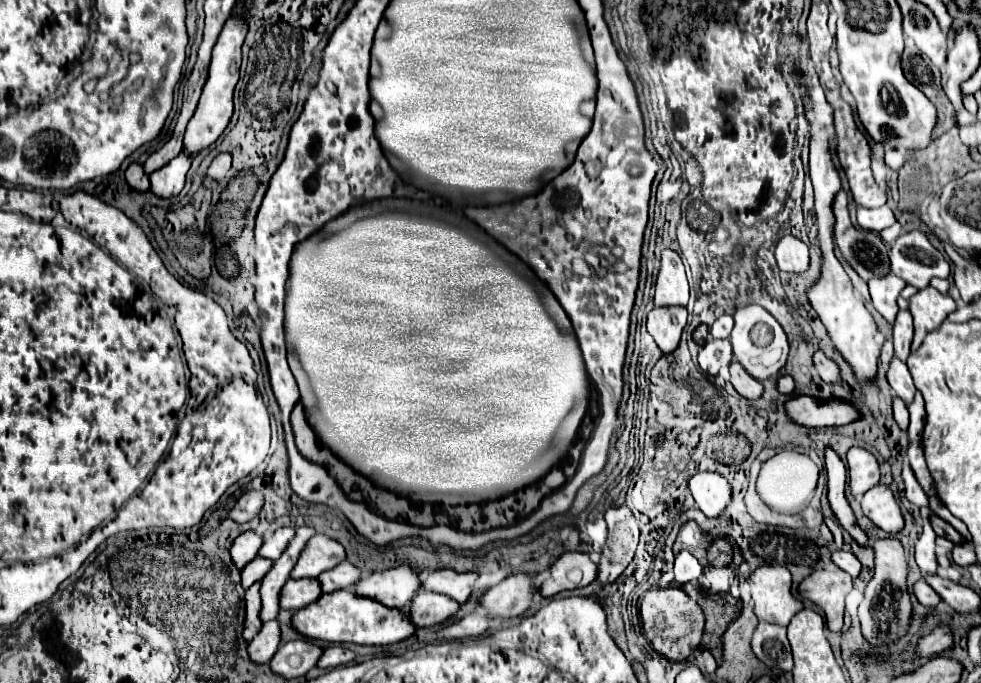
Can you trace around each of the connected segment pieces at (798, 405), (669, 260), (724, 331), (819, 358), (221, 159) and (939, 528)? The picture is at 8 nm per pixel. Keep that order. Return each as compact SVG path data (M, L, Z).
M796 396L796 398L790 398L784 404L784 408L792 422L808 426L808 428L848 424L860 416L854 406L836 398L816 400L812 396Z
M670 248L662 250L654 304L656 306L686 306L688 304L688 280L686 280L684 264L682 264L682 258Z
M724 314L724 316L720 316L720 318L710 326L710 334L712 334L714 338L730 338L732 326L734 326L732 316Z
M820 350L812 356L812 362L814 362L814 368L818 370L818 374L820 374L820 378L822 378L824 382L830 382L830 384L838 382L838 378L840 378L838 366L836 366L832 360L828 360Z
M218 154L218 156L212 160L210 168L208 168L208 176L214 178L214 180L222 180L222 178L228 174L230 164L232 164L232 158L228 158L228 154Z
M930 514L930 524L932 524L932 528L934 528L934 532L938 534L938 536L944 536L944 538L948 538L948 540L952 540L954 544L960 544L960 542L964 542L962 540L962 536L948 524L948 522L944 522L942 518L938 518L936 514Z

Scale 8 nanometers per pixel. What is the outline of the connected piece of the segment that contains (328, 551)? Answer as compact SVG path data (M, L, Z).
M314 534L300 552L300 558L290 578L318 578L318 574L330 570L342 560L346 560L346 552L342 544L338 544L336 540L324 534Z

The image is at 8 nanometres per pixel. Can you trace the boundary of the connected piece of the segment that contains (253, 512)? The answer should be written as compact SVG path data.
M248 490L248 492L244 492L244 494L238 498L238 502L234 504L234 508L228 512L228 518L232 518L232 520L238 522L238 524L244 524L244 522L252 520L254 516L258 516L262 504L264 504L262 492Z

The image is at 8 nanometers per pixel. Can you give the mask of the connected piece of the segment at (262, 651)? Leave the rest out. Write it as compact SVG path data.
M272 620L272 622L266 622L262 624L260 632L248 642L248 654L250 654L250 660L254 664L268 664L274 650L278 648L280 644L280 628L278 628L278 622Z

